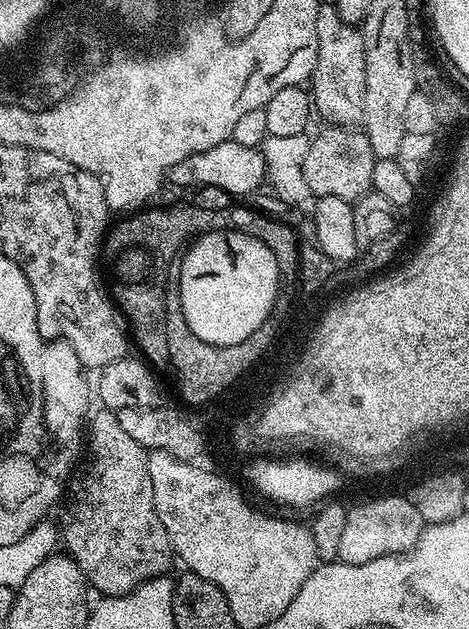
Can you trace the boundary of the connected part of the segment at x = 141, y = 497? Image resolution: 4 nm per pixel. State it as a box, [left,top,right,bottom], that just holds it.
[62,410,174,596]

